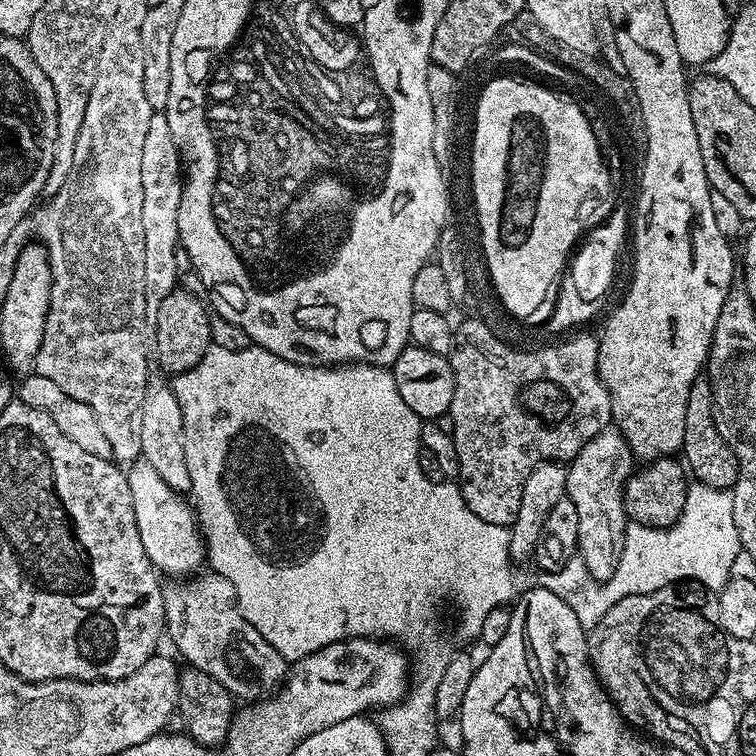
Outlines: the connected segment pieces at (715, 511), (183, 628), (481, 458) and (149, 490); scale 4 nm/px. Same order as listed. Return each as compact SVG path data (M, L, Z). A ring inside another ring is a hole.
M692 482L688 486L686 506L682 506L682 514L676 524L668 528L651 528L629 523L624 534L624 549L612 579L603 582L594 579L583 560L577 558L566 562L562 571L547 573L542 584L558 594L558 598L562 598L566 606L578 614L578 622L582 622L586 630L591 630L617 600L656 592L680 582L676 580L688 580L684 582L695 582L713 590L723 588L730 579L731 568L736 564L736 555L741 555L741 552L738 526L734 526L731 491Z
M211 570L205 571L199 578L192 578L189 584L180 584L177 588L171 586L164 589L164 623L166 625L167 639L172 639L172 644L178 651L184 655L184 664L202 670L206 674L210 674L210 678L214 678L218 682L222 682L222 686L226 686L226 690L240 702L255 702L263 700L275 693L277 689L283 685L289 671L289 661L282 658L282 654L278 654L278 650L274 650L274 646L270 646L270 642L266 642L266 638L262 638L262 634L258 634L258 630L254 630L254 626L250 626L250 622L246 622L246 618L242 614L242 610L236 605L236 595L234 594L234 586L230 586L230 582L226 582L226 578L222 578L217 572Z
M479 318L462 321L455 329L455 334L456 347L453 348L450 357L454 370L454 398L450 415L454 422L452 441L458 450L458 462L460 463L458 477L460 493L464 495L466 506L470 510L474 510L474 514L478 514L478 518L482 522L494 522L498 526L508 528L514 522L514 518L518 518L518 506L522 502L522 486L526 482L530 470L534 470L534 466L545 464L548 460L571 462L578 454L578 450L582 450L582 446L586 446L586 442L590 442L590 438L594 438L601 430L613 423L612 395L608 393L598 374L598 350L600 347L593 344L592 339L577 338L573 341L564 341L565 345L562 348L548 346L548 348L536 348L533 352L519 352L521 350L519 347L504 344L496 338Z
M142 458L135 460L133 464L127 465L126 471L130 494L134 498L138 534L142 534L142 546L152 565L164 574L173 572L180 576L183 572L199 573L206 564L206 549L193 505L181 493L166 486L166 482L158 474L158 470L150 466L150 462Z

